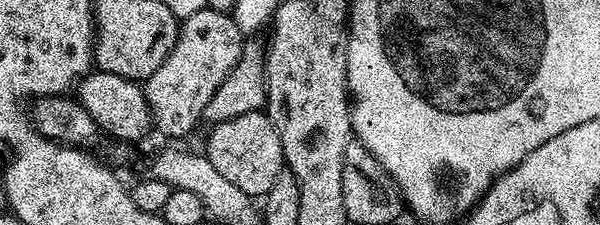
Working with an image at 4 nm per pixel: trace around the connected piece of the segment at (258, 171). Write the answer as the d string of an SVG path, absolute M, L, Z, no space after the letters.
M263 111L245 113L241 117L233 117L224 123L216 123L207 135L205 154L213 161L213 169L222 173L226 179L241 193L252 197L262 197L277 181L277 173L284 167L283 150L277 129Z

